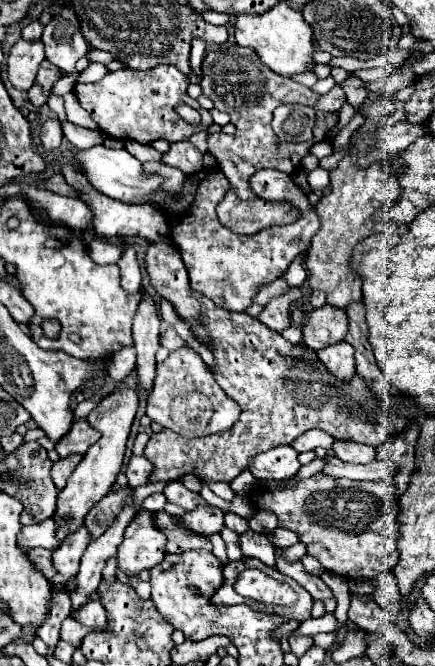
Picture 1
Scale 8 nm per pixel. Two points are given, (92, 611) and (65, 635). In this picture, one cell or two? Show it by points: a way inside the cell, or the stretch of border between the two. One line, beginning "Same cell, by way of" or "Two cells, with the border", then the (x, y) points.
Two cells, with the border (72, 615), (73, 618), (76, 619), (76, 621), (78, 621), (78, 623), (81, 623), (82, 625), (85, 625), (86, 627), (95, 630)

